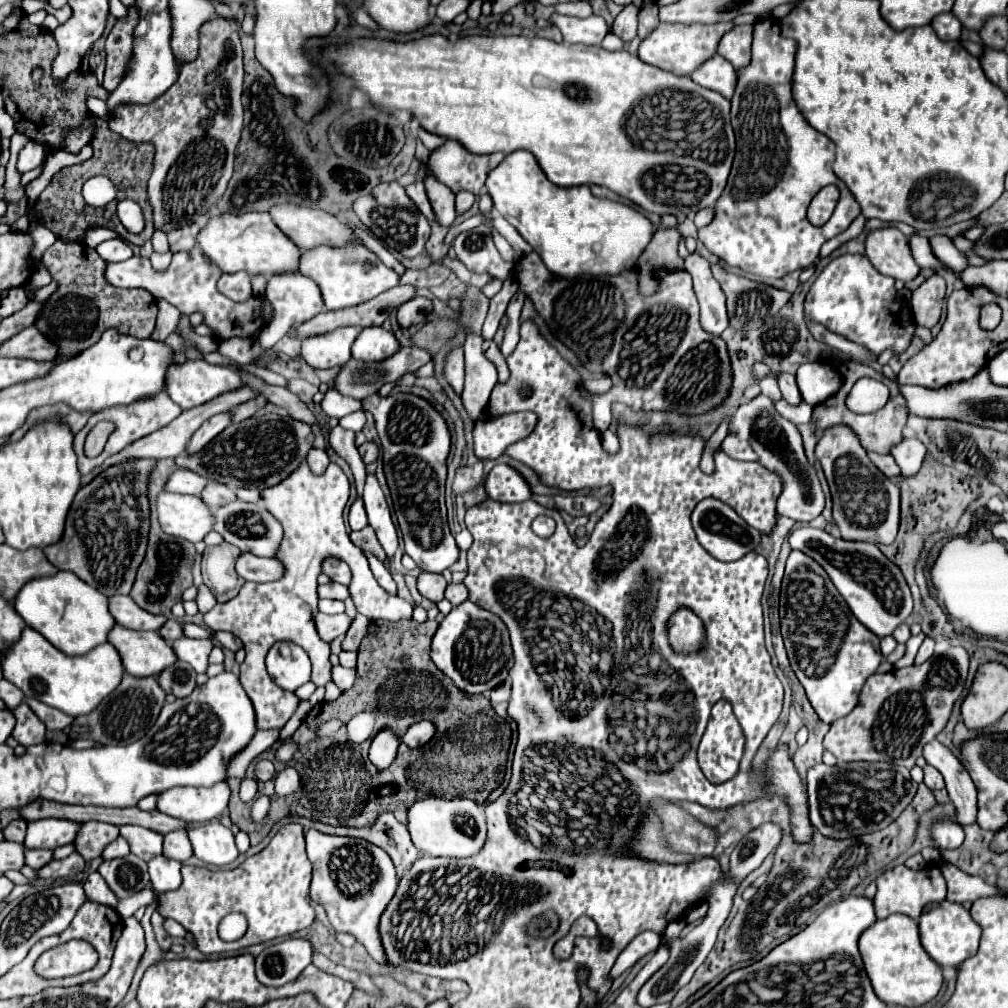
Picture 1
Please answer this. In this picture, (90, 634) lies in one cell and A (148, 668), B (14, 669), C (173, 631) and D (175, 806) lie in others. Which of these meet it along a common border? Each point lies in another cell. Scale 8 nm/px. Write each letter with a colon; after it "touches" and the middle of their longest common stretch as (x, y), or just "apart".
A: touches (109, 633)
B: touches (60, 649)
C: apart
D: apart

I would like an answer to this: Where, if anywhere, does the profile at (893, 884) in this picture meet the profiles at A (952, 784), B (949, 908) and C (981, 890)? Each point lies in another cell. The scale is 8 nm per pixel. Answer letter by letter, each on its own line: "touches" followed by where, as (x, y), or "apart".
A: apart
B: touches (928, 906)
C: touches (944, 879)

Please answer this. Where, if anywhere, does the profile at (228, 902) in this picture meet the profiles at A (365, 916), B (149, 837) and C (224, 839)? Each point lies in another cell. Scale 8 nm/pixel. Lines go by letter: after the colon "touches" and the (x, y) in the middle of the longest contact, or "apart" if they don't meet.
A: touches (310, 863)
B: apart
C: touches (216, 868)

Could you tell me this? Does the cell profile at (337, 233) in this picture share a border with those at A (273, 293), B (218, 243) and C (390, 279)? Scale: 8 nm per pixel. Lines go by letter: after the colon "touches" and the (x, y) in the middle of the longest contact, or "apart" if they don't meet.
A: apart
B: touches (284, 232)
C: touches (330, 246)

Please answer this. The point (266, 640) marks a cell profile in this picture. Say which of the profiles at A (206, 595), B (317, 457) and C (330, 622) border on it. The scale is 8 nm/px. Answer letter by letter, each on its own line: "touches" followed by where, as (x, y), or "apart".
A: touches (211, 609)
B: touches (315, 473)
C: touches (317, 631)

